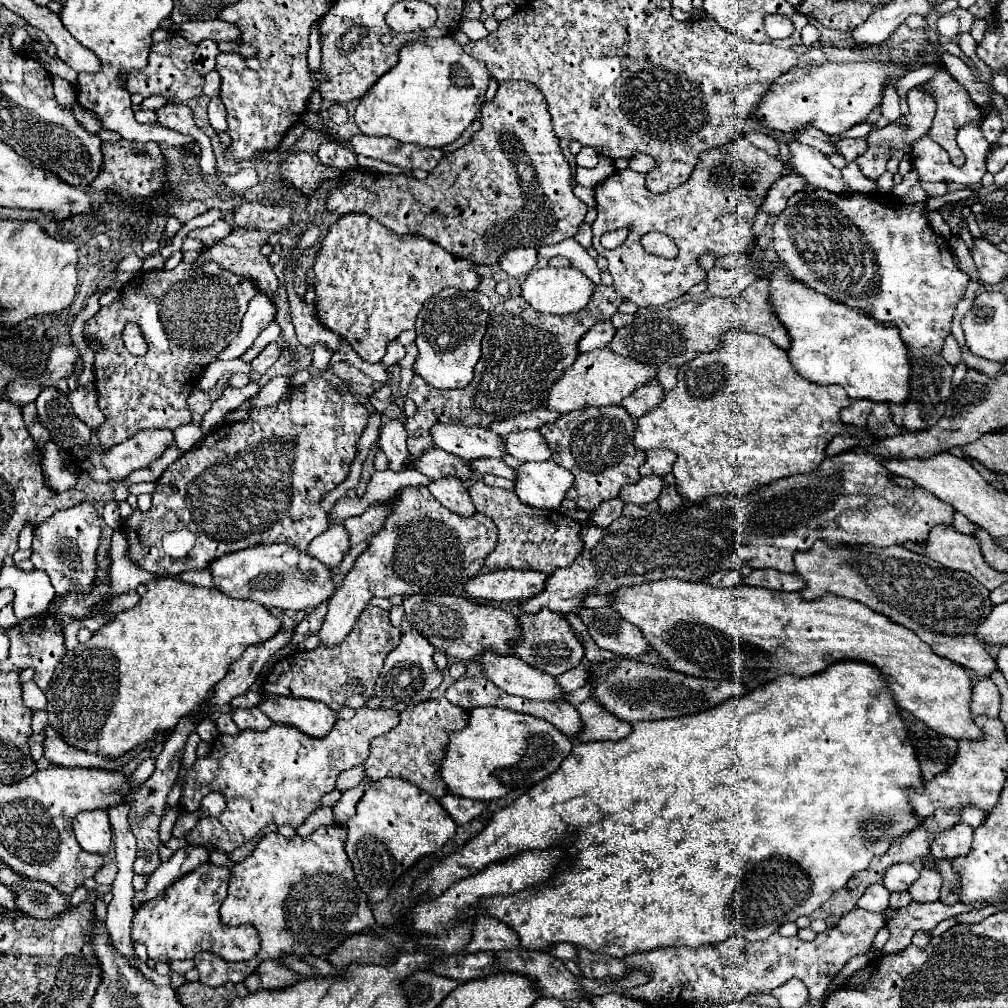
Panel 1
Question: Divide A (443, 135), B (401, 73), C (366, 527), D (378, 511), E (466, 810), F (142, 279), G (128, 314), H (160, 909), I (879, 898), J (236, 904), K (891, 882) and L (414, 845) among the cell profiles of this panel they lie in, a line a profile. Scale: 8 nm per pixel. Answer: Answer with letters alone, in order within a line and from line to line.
A B
C D
E
F G
H
I
J
K
L

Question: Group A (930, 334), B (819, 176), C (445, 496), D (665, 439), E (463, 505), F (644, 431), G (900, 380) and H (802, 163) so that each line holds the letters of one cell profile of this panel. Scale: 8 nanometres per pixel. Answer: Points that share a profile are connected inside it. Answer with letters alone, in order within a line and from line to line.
A
B H
C E
D F
G

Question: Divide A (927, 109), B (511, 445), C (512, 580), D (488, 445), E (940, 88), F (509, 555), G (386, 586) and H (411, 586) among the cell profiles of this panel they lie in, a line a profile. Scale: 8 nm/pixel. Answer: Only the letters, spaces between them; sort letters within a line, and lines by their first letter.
A
B
C
D
E
F
G H

